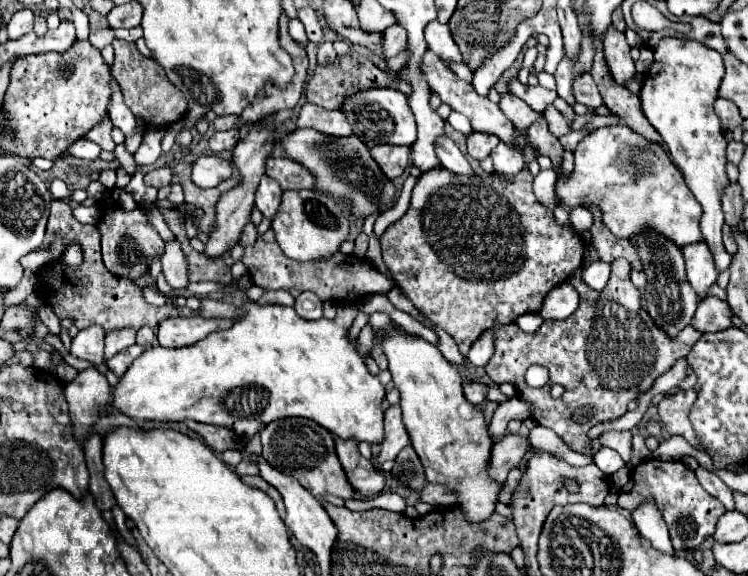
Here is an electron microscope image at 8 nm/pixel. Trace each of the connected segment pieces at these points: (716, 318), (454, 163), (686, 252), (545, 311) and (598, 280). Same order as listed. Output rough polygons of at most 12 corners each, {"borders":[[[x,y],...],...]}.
{"borders":[[[705,296],[691,326],[701,334],[731,326],[727,302]],[[449,138],[437,140],[437,156],[451,172],[475,174]],[[705,242],[681,246],[687,280],[699,294],[717,272]],[[563,282],[545,296],[543,320],[565,320],[577,310],[579,294]],[[593,262],[583,272],[583,280],[593,290],[605,288],[611,264]]]}

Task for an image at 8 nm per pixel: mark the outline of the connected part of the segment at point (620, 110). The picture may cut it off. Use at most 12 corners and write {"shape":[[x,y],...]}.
{"shape":[[595,40],[593,72],[603,104],[631,130],[661,142],[641,112],[639,96],[617,86],[601,40]]}

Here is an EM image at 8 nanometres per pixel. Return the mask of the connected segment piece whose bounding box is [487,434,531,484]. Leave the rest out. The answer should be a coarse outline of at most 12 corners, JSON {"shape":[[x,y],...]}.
{"shape":[[505,434],[491,448],[489,478],[503,484],[531,450],[529,440]]}

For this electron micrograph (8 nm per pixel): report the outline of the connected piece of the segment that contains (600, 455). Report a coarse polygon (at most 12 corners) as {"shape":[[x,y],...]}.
{"shape":[[611,448],[595,454],[595,464],[611,476],[625,462]]}

